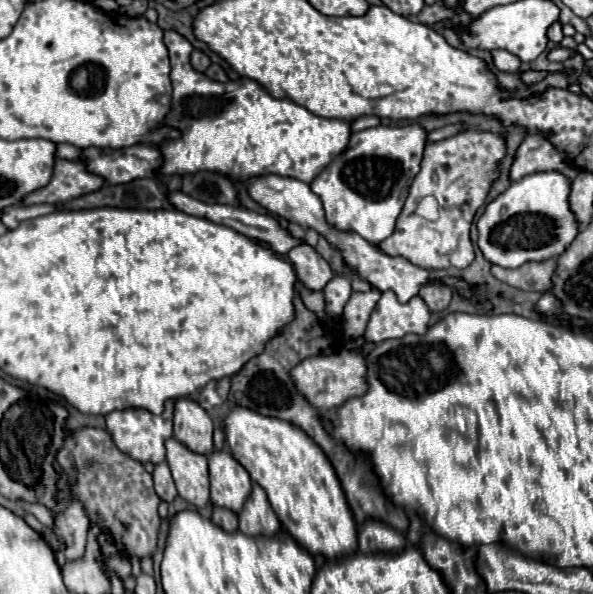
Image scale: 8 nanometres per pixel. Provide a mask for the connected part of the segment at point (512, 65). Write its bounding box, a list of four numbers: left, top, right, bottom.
[492,50,520,72]

